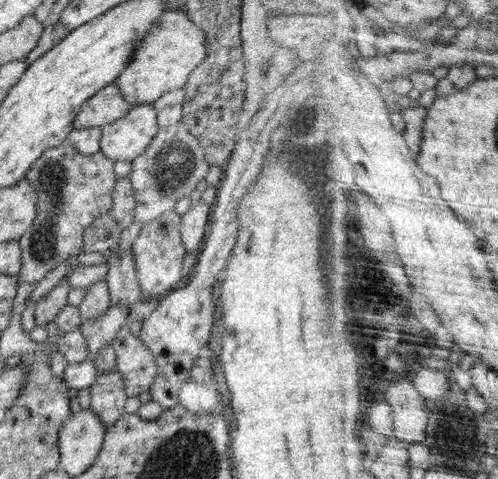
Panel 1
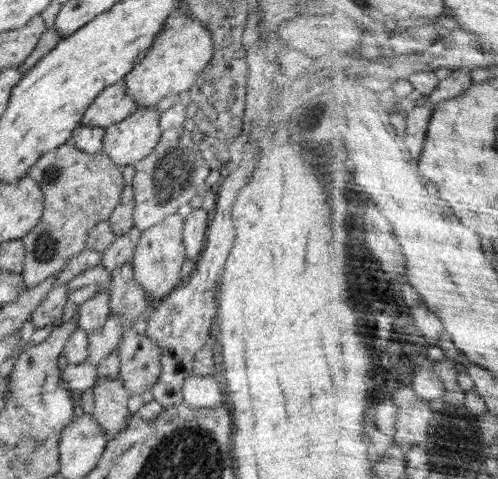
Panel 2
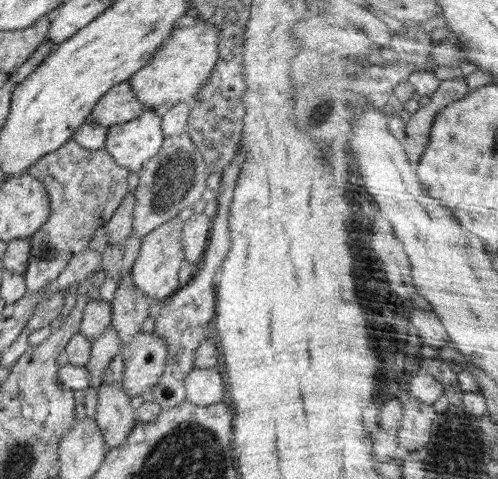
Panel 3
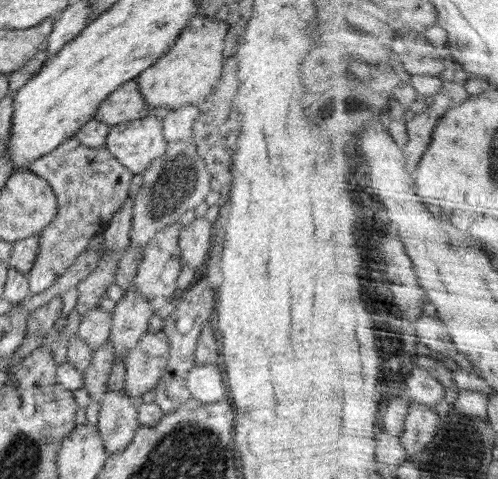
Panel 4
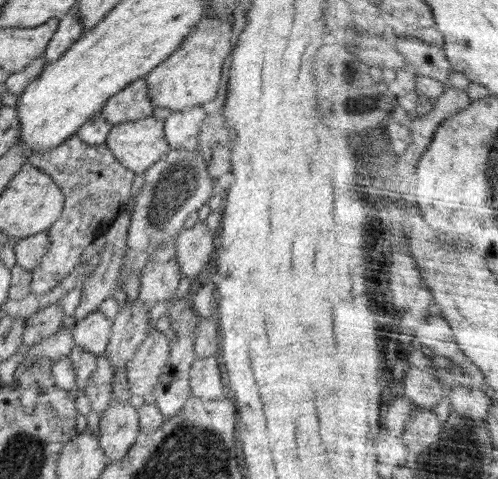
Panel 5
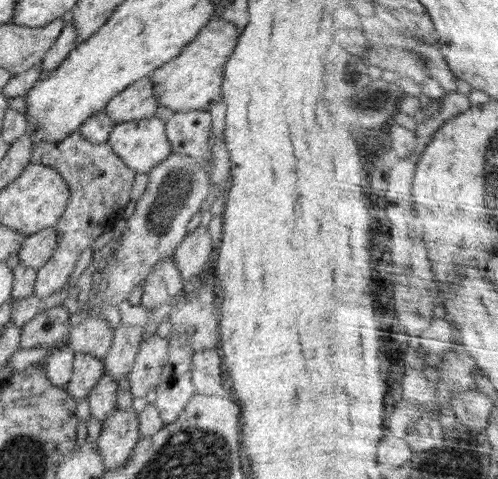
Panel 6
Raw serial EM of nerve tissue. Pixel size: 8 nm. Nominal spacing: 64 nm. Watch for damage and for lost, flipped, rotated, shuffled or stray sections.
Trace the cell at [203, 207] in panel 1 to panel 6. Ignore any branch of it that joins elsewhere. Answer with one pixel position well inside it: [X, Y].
[191, 256]

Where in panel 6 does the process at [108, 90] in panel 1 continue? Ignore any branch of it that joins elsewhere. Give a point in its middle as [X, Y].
[138, 103]

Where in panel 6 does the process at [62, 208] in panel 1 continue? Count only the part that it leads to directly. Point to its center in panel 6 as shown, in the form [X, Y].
[100, 185]

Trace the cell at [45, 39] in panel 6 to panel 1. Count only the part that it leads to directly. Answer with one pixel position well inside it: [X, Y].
[23, 39]

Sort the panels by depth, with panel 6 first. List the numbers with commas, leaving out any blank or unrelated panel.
6, 5, 4, 3, 2, 1

